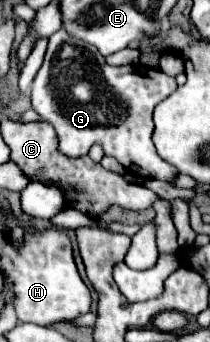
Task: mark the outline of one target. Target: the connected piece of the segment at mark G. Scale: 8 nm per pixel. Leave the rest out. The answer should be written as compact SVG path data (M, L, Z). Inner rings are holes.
M58 30L50 36L46 58L42 68L36 74L32 88L32 108L50 122L58 132L60 152L70 158L80 158L88 154L94 144L100 144L106 156L116 158L126 170L142 176L166 180L178 176L178 170L162 160L152 142L154 122L152 112L158 102L168 98L176 90L176 80L162 70L148 68L142 64L130 66L108 66L102 54L70 34L66 30ZM72 68L86 68L86 78L82 76L72 86ZM104 88L112 88L118 98L116 106L108 106L104 110Z

